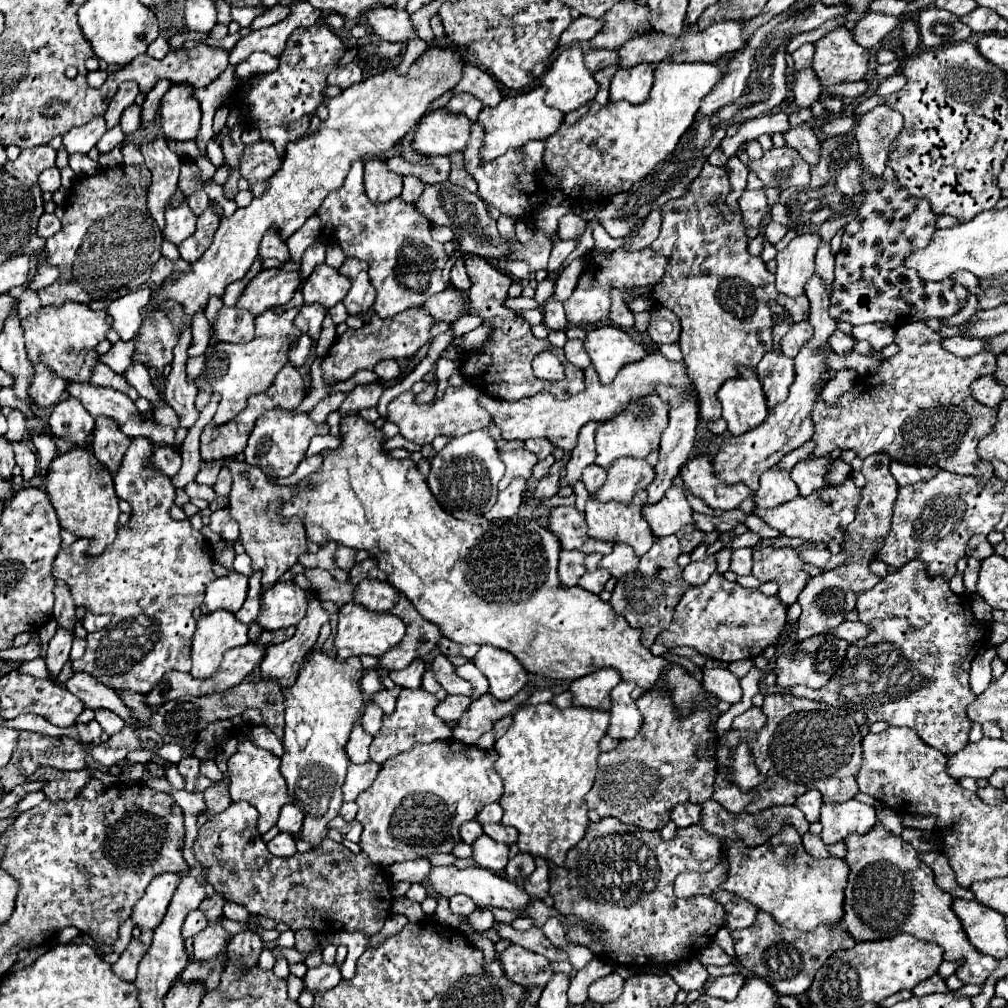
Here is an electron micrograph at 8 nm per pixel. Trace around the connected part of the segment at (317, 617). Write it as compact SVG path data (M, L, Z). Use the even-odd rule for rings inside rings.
M312 597L308 603L306 617L296 625L294 637L284 643L270 645L266 649L266 659L260 665L262 675L276 677L282 687L290 687L296 681L302 659L314 647L318 639L318 631L326 621L328 621L328 613L320 607L320 601Z

